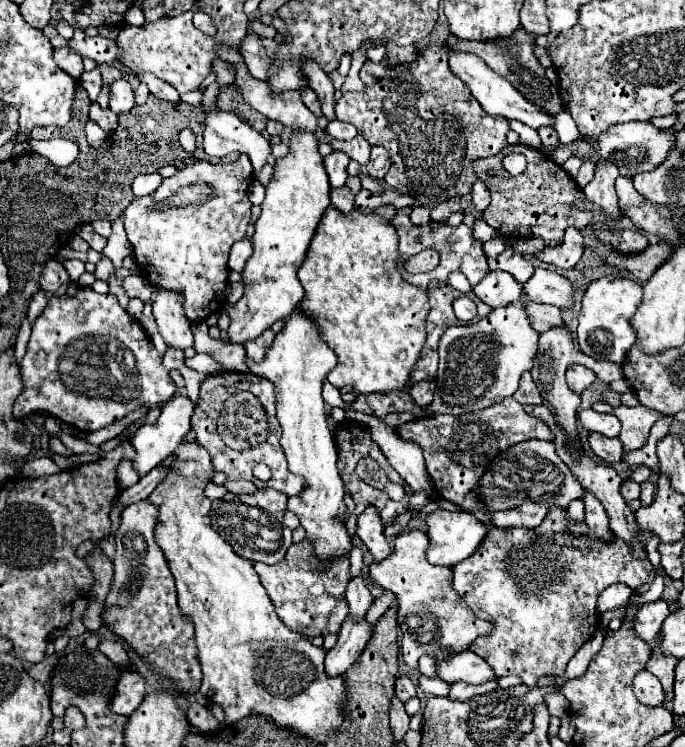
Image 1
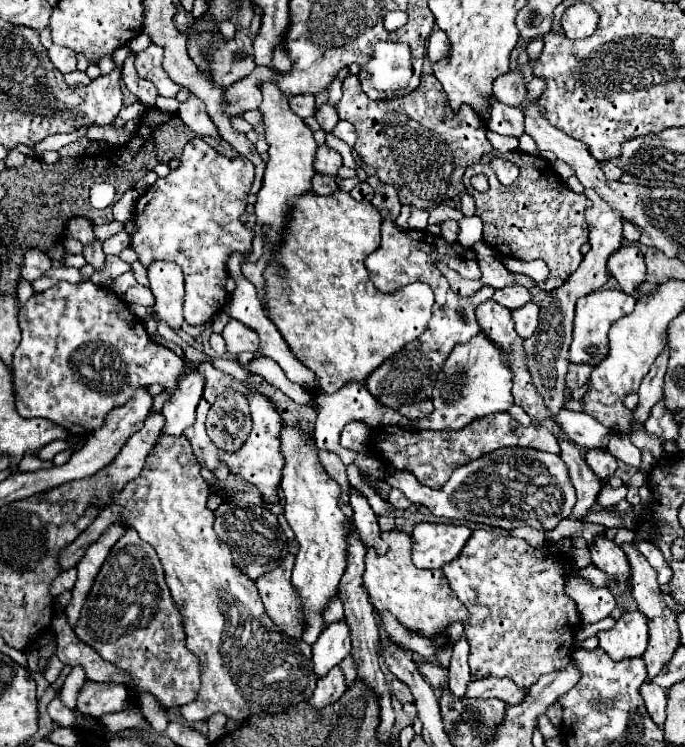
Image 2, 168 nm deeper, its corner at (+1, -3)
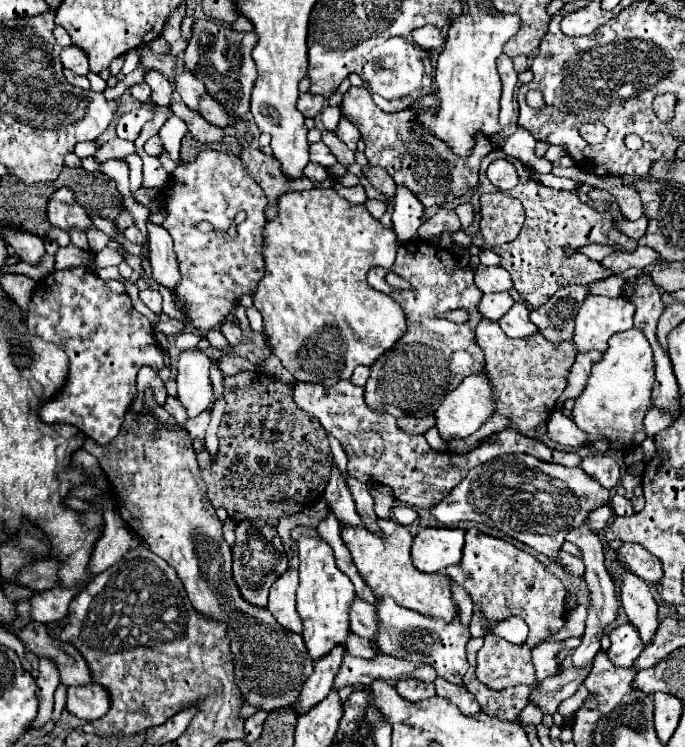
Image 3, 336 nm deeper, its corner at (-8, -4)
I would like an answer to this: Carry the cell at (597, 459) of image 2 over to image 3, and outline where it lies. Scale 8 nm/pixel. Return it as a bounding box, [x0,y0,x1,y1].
[580,454,620,490]

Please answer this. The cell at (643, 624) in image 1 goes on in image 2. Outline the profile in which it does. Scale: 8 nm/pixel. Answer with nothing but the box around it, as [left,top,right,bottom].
[597,611,649,661]

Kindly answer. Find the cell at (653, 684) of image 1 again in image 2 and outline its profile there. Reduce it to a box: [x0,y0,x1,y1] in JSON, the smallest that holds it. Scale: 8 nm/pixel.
[641,683,667,727]

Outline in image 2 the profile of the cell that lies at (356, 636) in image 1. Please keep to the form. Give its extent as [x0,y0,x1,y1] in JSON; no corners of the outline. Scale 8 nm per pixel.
[307,667,345,711]

